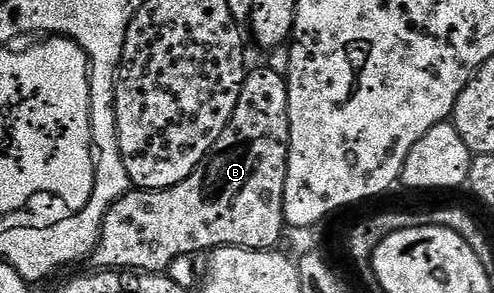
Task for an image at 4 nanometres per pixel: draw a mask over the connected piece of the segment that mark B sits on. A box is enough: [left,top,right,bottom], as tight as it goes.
[93,70,291,274]

